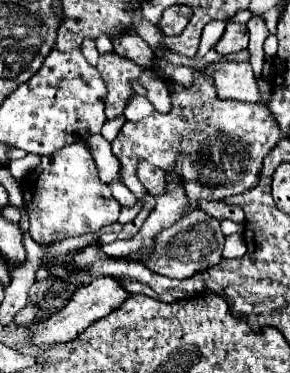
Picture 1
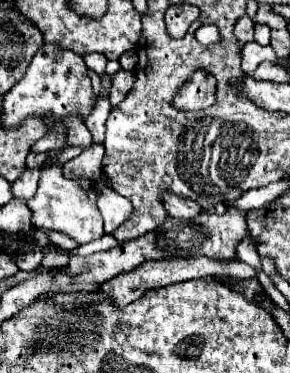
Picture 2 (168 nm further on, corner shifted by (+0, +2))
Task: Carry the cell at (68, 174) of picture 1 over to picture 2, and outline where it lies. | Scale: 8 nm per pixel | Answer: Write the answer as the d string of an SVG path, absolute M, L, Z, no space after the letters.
M51 166L41 172L37 194L27 202L33 212L33 226L49 228L67 234L69 238L77 240L77 244L87 244L95 238L101 238L103 232L103 218L97 208L97 192L93 184L85 190L79 180L65 178L61 174L61 166Z

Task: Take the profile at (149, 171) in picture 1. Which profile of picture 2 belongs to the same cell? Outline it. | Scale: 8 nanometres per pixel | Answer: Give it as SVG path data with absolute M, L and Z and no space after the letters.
M169 192L163 194L163 202L165 202L169 216L173 216L173 218L195 218L197 214L203 212L203 208L197 202L187 200L187 198L179 198Z

